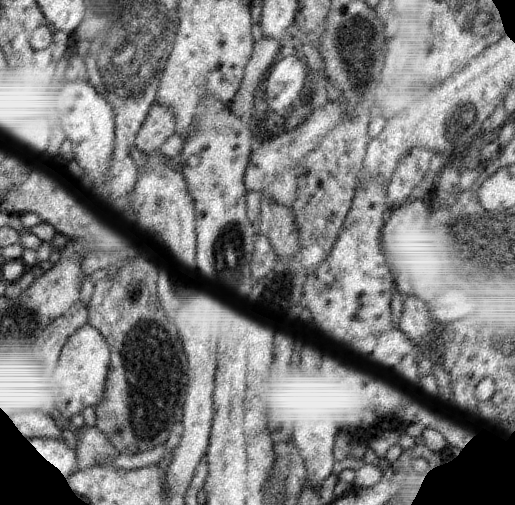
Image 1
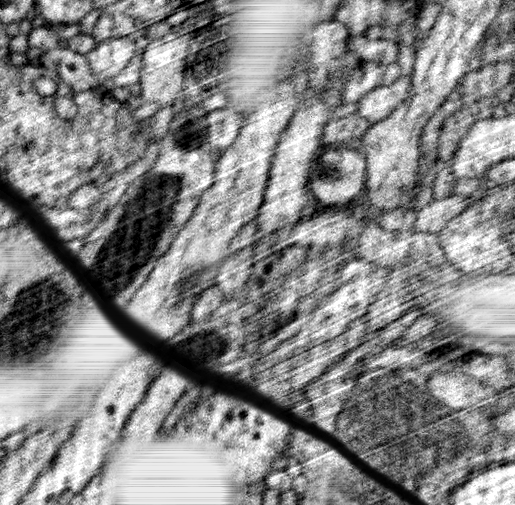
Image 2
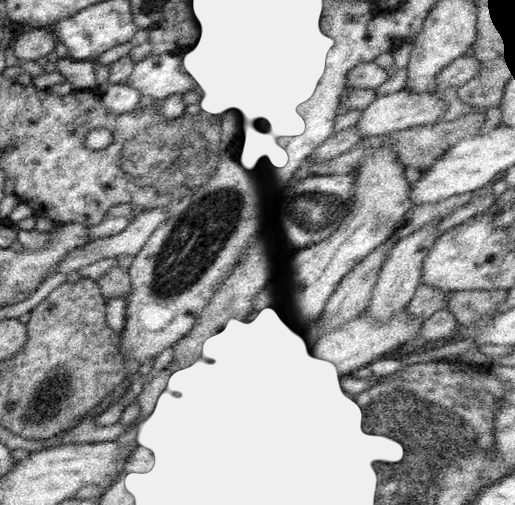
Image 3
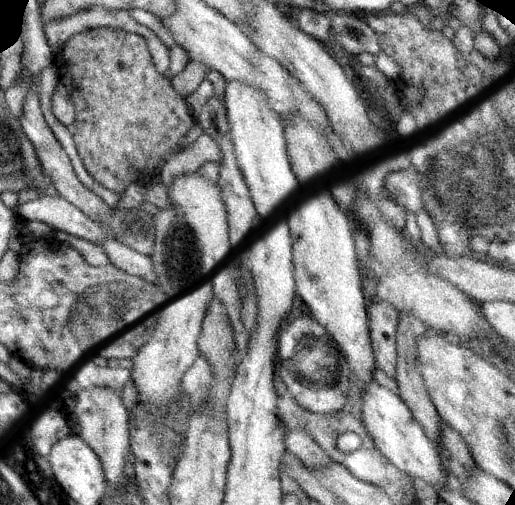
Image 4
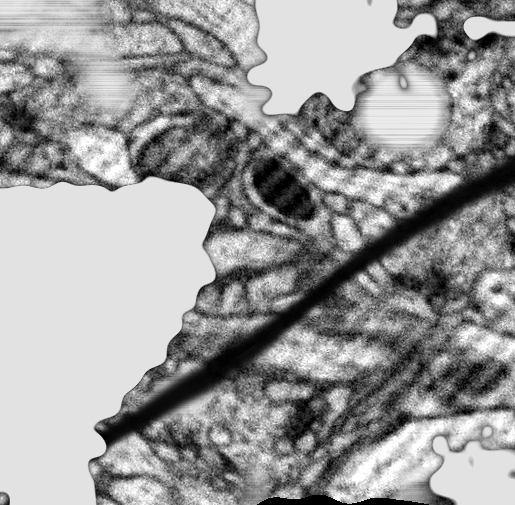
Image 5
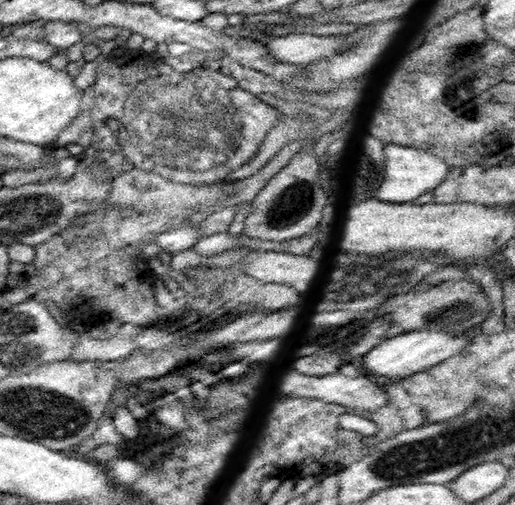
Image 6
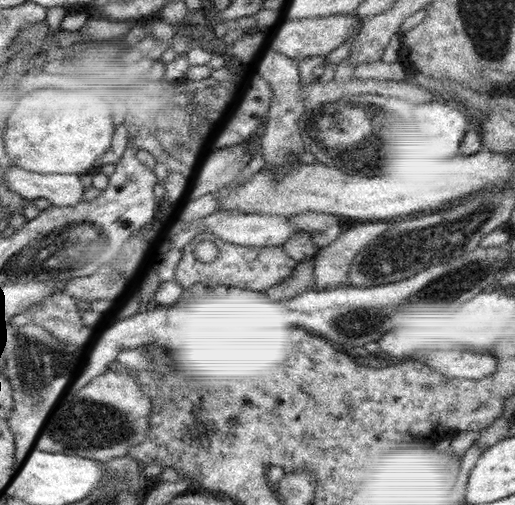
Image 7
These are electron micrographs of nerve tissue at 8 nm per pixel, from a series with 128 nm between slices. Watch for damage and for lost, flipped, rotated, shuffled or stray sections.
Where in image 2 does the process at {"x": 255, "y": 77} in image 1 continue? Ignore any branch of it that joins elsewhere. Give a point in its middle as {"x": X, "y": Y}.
{"x": 353, "y": 127}

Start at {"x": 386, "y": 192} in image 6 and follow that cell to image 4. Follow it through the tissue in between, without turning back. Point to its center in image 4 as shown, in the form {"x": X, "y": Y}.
{"x": 397, "y": 433}

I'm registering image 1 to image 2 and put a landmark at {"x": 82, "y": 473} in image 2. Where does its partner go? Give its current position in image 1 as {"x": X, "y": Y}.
{"x": 284, "y": 469}

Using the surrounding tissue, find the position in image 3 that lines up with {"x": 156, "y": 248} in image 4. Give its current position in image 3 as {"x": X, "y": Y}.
{"x": 161, "y": 246}

